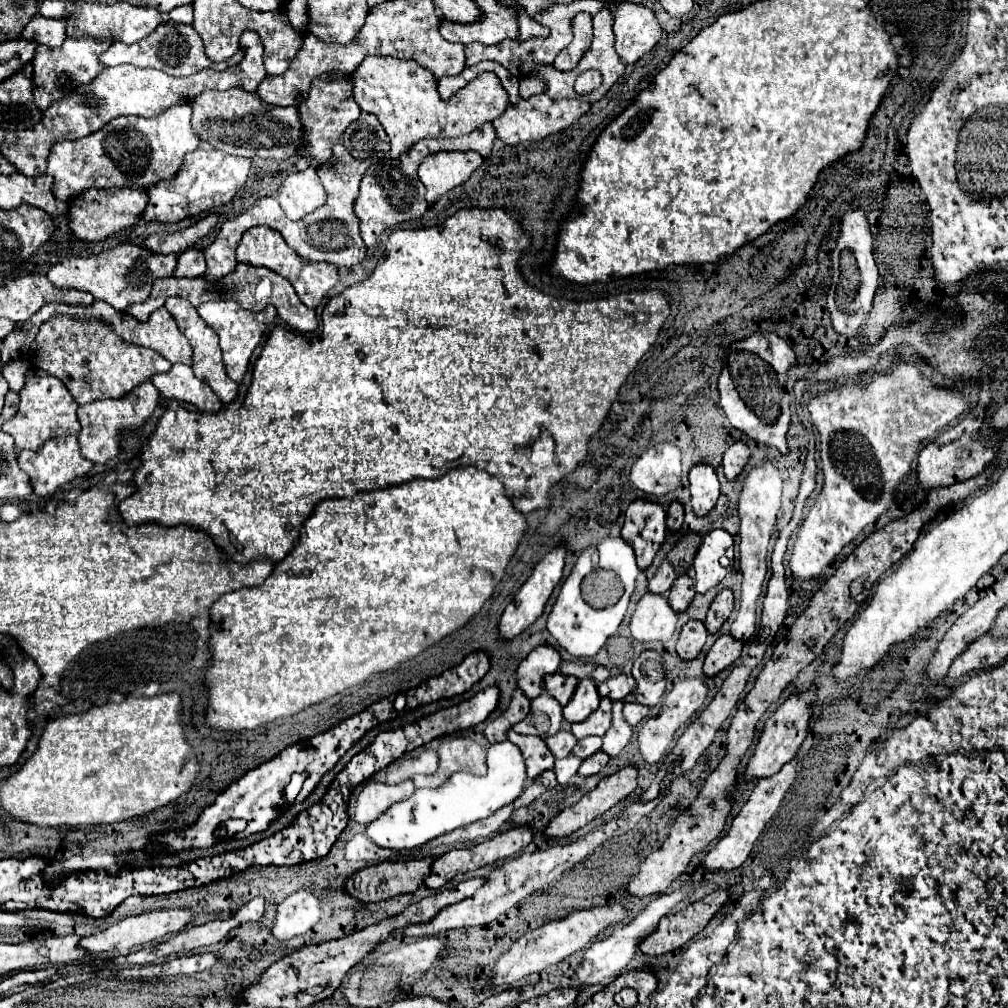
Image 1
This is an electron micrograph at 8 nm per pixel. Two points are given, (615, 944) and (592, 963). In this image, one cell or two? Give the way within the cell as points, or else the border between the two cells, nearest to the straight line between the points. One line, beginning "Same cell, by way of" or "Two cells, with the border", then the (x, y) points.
Same cell, by way of (601, 952)

